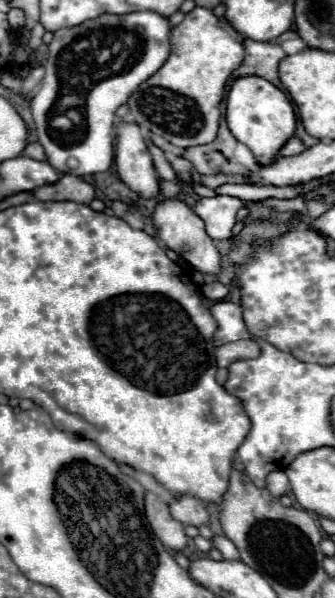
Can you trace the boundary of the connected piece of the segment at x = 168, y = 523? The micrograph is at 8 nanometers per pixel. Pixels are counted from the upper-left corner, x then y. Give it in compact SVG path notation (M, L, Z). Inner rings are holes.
M146 492L144 506L146 506L146 518L150 522L150 528L158 536L158 540L170 550L178 550L178 552L184 550L188 544L184 526L170 516L168 504L156 494Z

